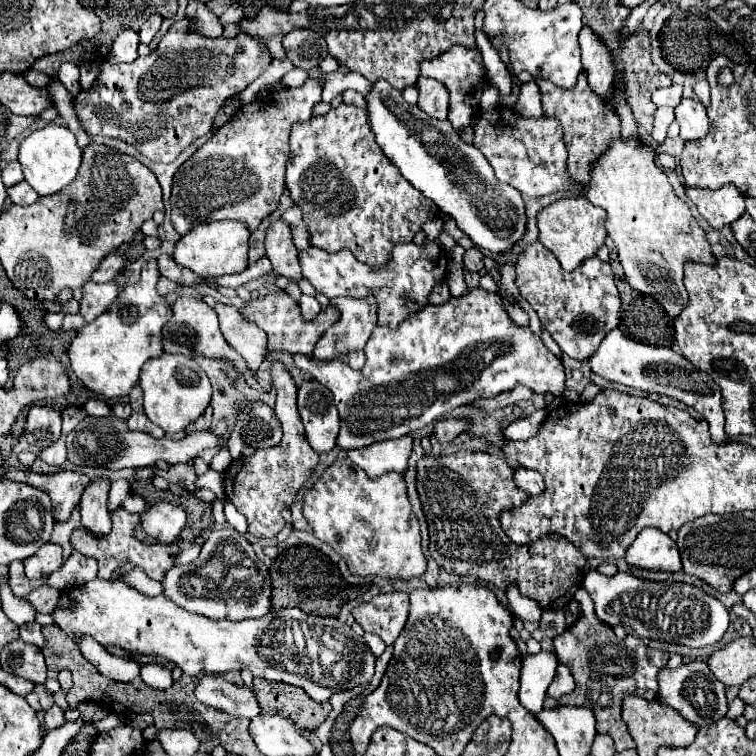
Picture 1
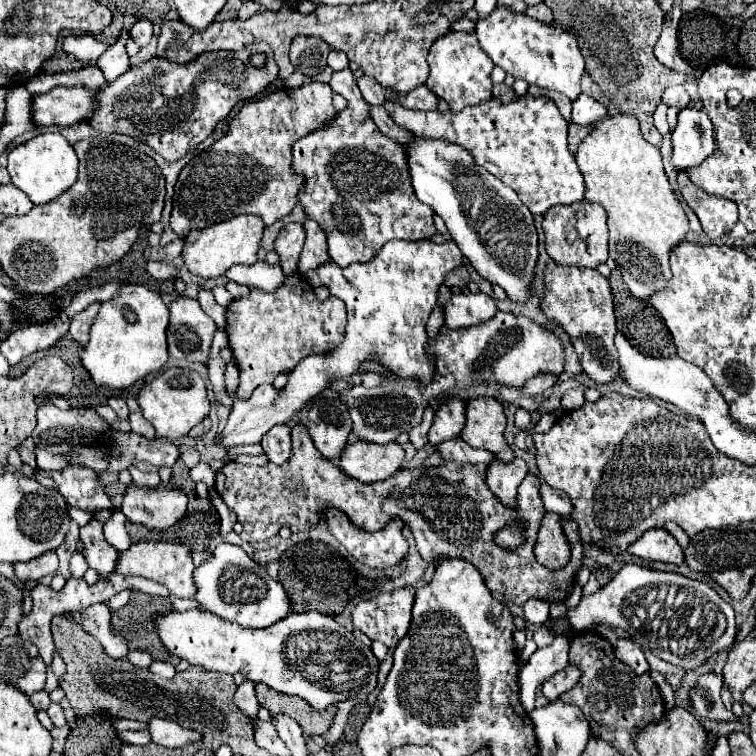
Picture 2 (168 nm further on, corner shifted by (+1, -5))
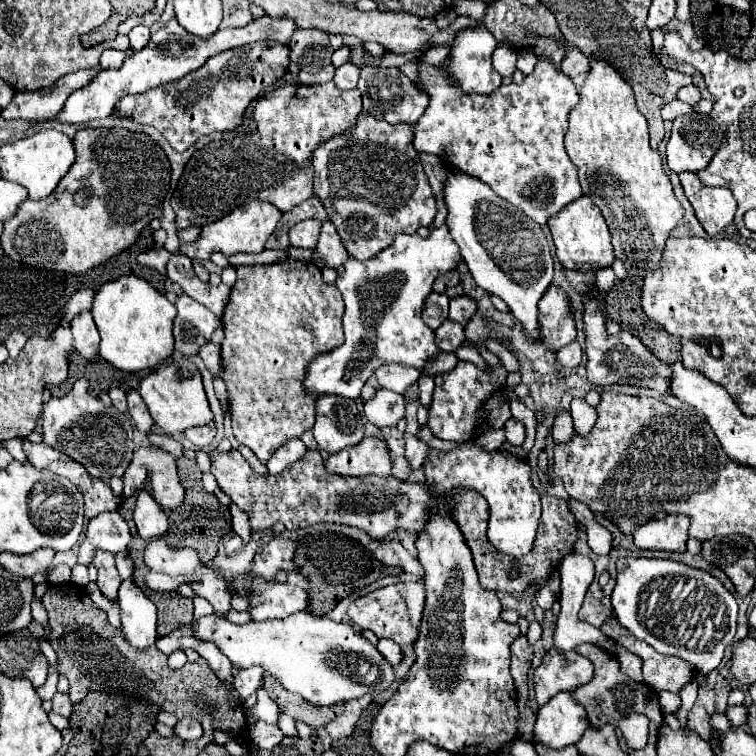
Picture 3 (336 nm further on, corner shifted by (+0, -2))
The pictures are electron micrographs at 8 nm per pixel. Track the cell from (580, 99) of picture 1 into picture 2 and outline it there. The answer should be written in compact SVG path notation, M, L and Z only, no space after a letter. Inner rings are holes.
M570 123L570 129L568 129L568 143L570 143L570 151L576 153L578 149L578 143L588 135L590 127L582 127L582 125L574 125Z

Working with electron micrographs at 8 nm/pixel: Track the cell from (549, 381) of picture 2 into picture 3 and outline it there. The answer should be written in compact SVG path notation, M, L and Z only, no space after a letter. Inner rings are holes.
M577 342L567 344L557 352L557 368L575 368L583 362L583 352Z

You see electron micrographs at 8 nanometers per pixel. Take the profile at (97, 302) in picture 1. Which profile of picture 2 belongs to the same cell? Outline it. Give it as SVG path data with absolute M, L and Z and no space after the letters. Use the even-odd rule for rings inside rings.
M76 317L70 323L70 337L78 341L82 347L88 345L88 331L90 331L90 321L76 321Z

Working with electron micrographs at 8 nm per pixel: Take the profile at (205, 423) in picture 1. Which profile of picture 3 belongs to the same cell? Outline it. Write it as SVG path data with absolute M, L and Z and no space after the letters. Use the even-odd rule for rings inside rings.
M209 422L205 426L197 426L197 428L189 428L185 432L185 438L189 442L193 442L195 446L199 446L199 448L209 446L213 442L213 438L215 438L215 422Z

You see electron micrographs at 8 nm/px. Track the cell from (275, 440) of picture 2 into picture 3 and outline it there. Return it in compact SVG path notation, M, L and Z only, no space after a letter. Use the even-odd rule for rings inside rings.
M291 438L291 440L287 440L285 444L281 444L275 452L273 452L273 456L271 456L271 460L265 464L267 466L267 470L269 470L269 474L279 474L279 472L283 472L289 464L293 464L293 462L297 462L303 454L305 454L305 444L299 440L299 438Z

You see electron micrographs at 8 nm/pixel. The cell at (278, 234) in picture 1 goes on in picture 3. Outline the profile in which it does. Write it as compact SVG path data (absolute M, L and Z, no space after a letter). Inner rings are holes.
M315 218L297 222L289 230L289 244L295 248L313 248L317 244L317 232L321 230L321 222Z

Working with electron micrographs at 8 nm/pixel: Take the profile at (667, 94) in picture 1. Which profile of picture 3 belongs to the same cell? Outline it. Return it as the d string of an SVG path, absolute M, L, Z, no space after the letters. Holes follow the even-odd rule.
M689 84L689 86L685 86L685 88L681 88L677 92L677 98L683 100L683 102L687 102L687 104L691 104L691 106L695 106L701 100L701 94L699 94L699 88L697 86Z

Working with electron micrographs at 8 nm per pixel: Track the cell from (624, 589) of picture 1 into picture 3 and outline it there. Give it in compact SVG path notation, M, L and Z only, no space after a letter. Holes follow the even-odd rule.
M619 558L611 602L617 620L635 638L651 644L665 656L683 658L701 676L721 664L723 652L733 642L737 628L733 594L709 572L673 560Z

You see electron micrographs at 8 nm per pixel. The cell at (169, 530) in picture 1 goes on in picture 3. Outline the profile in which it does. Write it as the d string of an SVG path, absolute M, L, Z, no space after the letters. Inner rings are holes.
M147 446L147 448L135 450L133 462L129 464L129 468L127 468L125 476L123 476L123 482L125 482L125 490L123 490L125 500L131 498L133 494L137 494L143 488L147 488L151 492L151 496L155 498L155 502L167 512L177 510L185 500L185 490L183 490L181 480L177 476L177 460L169 452L165 452L165 450L157 448L157 446Z

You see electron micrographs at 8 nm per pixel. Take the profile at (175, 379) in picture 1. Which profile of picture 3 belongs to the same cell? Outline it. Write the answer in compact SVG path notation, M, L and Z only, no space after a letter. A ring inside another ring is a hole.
M167 362L159 366L155 372L143 378L139 386L139 394L143 402L147 404L153 422L163 430L163 434L173 436L179 432L185 432L187 428L195 426L205 426L213 420L213 414L209 410L209 402L201 384L201 374L197 366L191 362Z

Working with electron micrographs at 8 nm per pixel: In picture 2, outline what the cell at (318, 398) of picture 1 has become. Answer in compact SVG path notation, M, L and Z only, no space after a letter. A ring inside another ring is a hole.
M314 399L310 403L310 437L316 449L326 457L334 459L342 453L348 443L348 435L352 433L352 419L348 409L338 399L338 409L334 399Z

